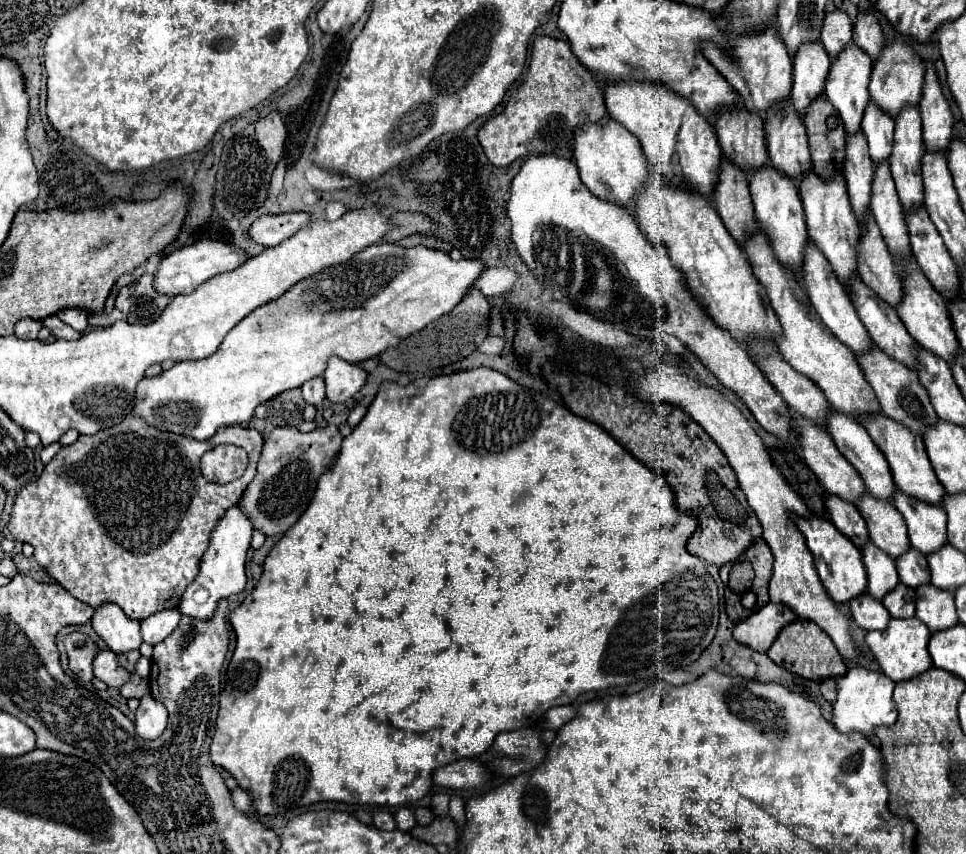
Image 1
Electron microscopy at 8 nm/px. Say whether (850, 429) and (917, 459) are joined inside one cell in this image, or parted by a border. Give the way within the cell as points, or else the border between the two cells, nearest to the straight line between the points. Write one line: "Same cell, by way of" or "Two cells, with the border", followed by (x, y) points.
Two cells, with the border (859, 419), (860, 424), (866, 427), (867, 433), (874, 440), (875, 445), (884, 453), (890, 465), (891, 477), (893, 477), (895, 485), (899, 489)

